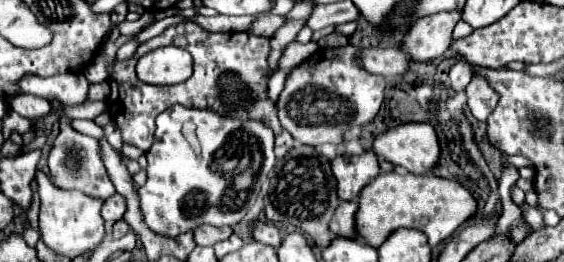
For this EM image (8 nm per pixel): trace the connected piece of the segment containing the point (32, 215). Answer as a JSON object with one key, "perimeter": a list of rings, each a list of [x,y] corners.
{"perimeter":[[[32,180],[31,182],[31,188],[33,191],[33,200],[32,204],[30,206],[30,210],[28,210],[26,216],[27,219],[30,221],[31,226],[39,231],[39,224],[38,224],[38,216],[39,216],[39,206],[40,206],[40,198],[38,196],[38,189],[36,180]]]}

